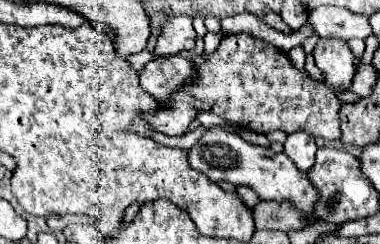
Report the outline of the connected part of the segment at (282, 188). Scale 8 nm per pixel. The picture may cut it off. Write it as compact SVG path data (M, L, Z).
M218 128L208 130L192 146L192 150L188 152L188 162L192 164L192 168L206 174L214 182L226 180L234 186L250 186L260 196L260 200L288 200L296 210L304 212L308 220L312 220L312 208L316 208L316 200L320 200L320 194L316 192L316 188L312 188L306 172L300 172L284 152L276 154L270 148L250 144L238 134L230 134Z

